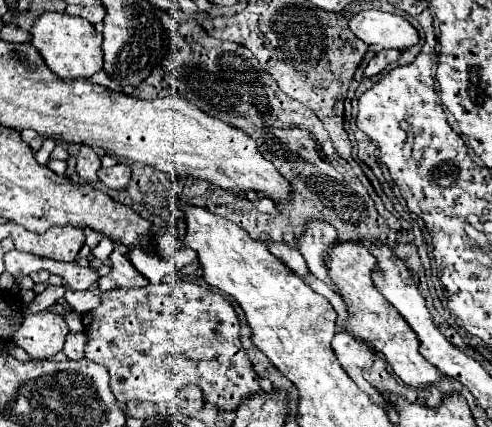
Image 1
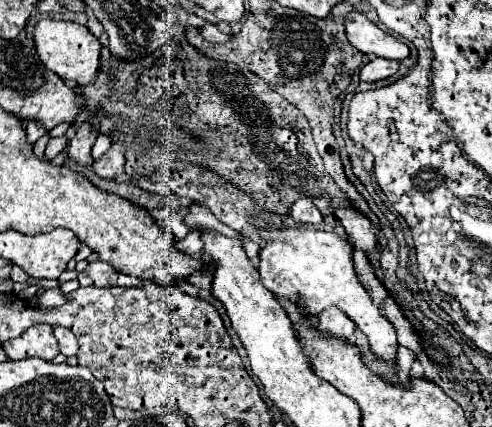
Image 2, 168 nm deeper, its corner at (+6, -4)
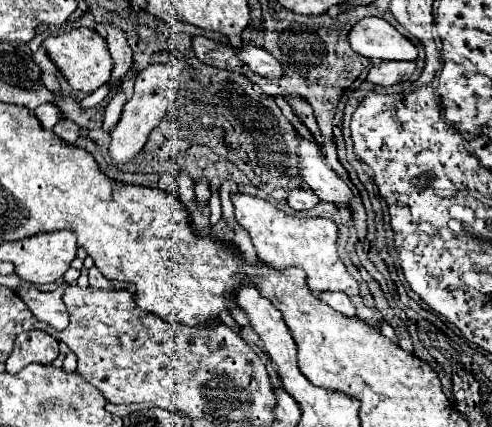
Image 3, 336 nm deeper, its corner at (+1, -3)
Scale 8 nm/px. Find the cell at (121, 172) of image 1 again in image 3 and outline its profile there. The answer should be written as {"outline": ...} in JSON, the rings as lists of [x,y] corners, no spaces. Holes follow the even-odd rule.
{"outline":[[[149,65],[145,67],[137,79],[135,79],[135,93],[125,103],[121,121],[111,131],[111,143],[109,143],[109,157],[113,163],[129,163],[135,159],[135,155],[145,147],[149,133],[161,123],[165,117],[169,105],[175,101],[177,95],[177,73],[171,65]]]}

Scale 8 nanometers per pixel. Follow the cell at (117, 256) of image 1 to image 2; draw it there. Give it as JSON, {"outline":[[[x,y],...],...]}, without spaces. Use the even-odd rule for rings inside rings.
{"outline":[[[100,260],[88,264],[88,268],[78,274],[78,282],[80,286],[126,286],[126,288],[142,284],[142,280],[138,280],[136,276],[120,274],[112,270],[108,262],[100,262]]]}

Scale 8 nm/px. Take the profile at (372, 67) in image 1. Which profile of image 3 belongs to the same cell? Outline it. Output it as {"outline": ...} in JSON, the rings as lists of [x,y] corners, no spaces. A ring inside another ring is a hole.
{"outline":[[[381,61],[379,65],[373,65],[367,73],[367,81],[381,85],[381,87],[391,87],[397,85],[405,79],[411,77],[411,73],[415,71],[415,63],[399,63],[399,61]]]}

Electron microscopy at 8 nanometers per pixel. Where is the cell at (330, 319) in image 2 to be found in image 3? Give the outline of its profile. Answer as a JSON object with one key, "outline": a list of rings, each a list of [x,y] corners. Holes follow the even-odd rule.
{"outline":[[[341,291],[321,293],[321,295],[319,295],[319,299],[321,299],[323,303],[327,303],[331,309],[335,309],[335,311],[343,313],[345,317],[353,317],[353,315],[355,315],[355,305],[353,305],[353,303],[351,303],[351,299],[349,299],[345,293],[341,293]]]}

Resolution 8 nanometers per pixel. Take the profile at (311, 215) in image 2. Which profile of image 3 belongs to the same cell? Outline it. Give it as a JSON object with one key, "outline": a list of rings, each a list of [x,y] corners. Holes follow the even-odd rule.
{"outline":[[[299,187],[299,189],[293,189],[287,197],[287,205],[297,209],[297,211],[305,211],[305,209],[313,209],[315,205],[319,203],[319,197],[307,189],[307,187]]]}

